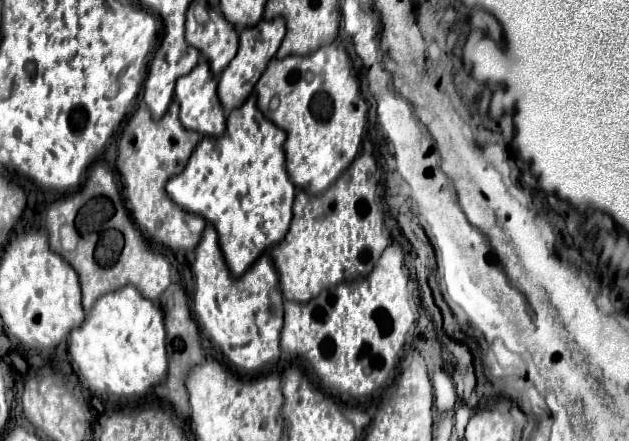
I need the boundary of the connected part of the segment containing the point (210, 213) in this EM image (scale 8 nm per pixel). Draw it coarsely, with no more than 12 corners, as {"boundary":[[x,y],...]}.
{"boundary":[[255,95],[167,181],[233,277],[289,229],[287,133]]}

